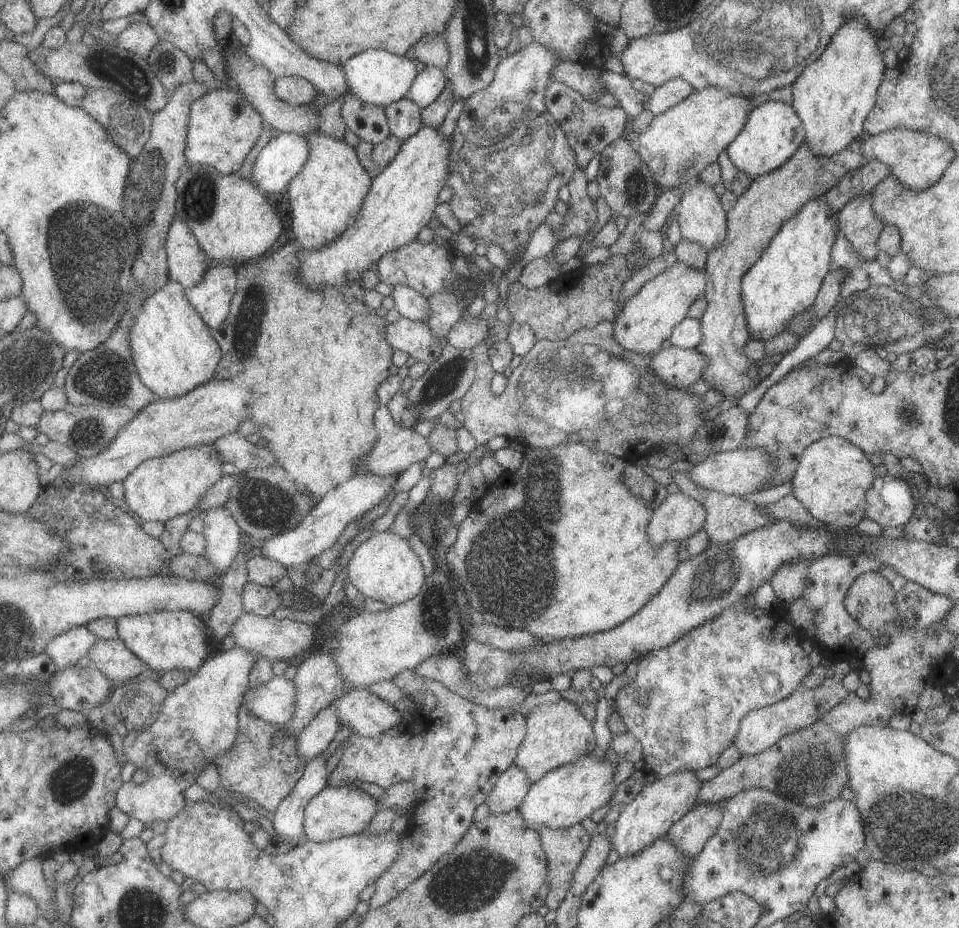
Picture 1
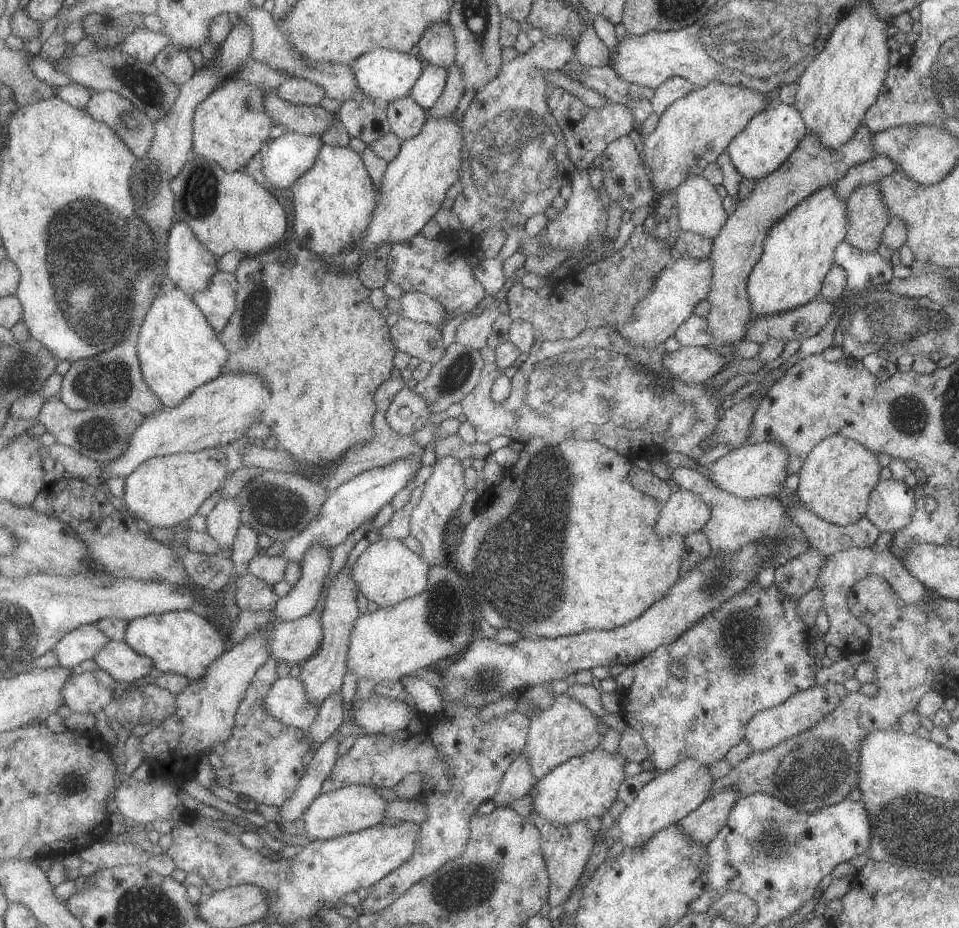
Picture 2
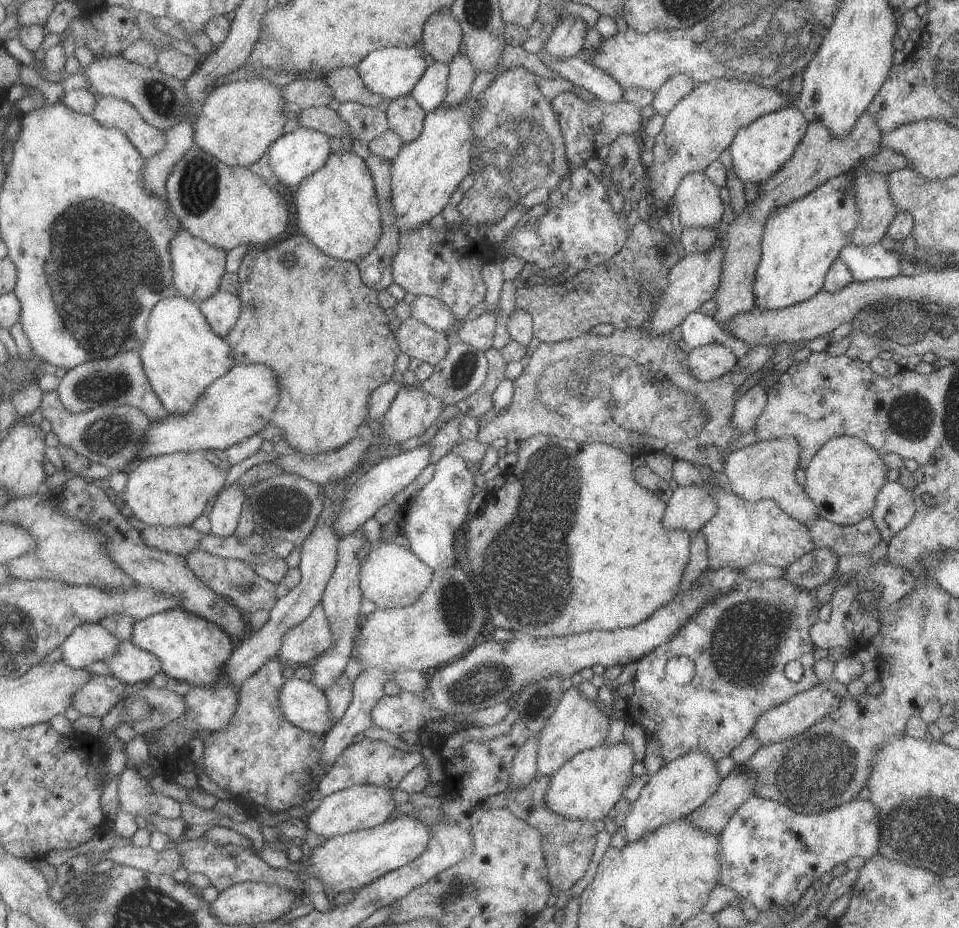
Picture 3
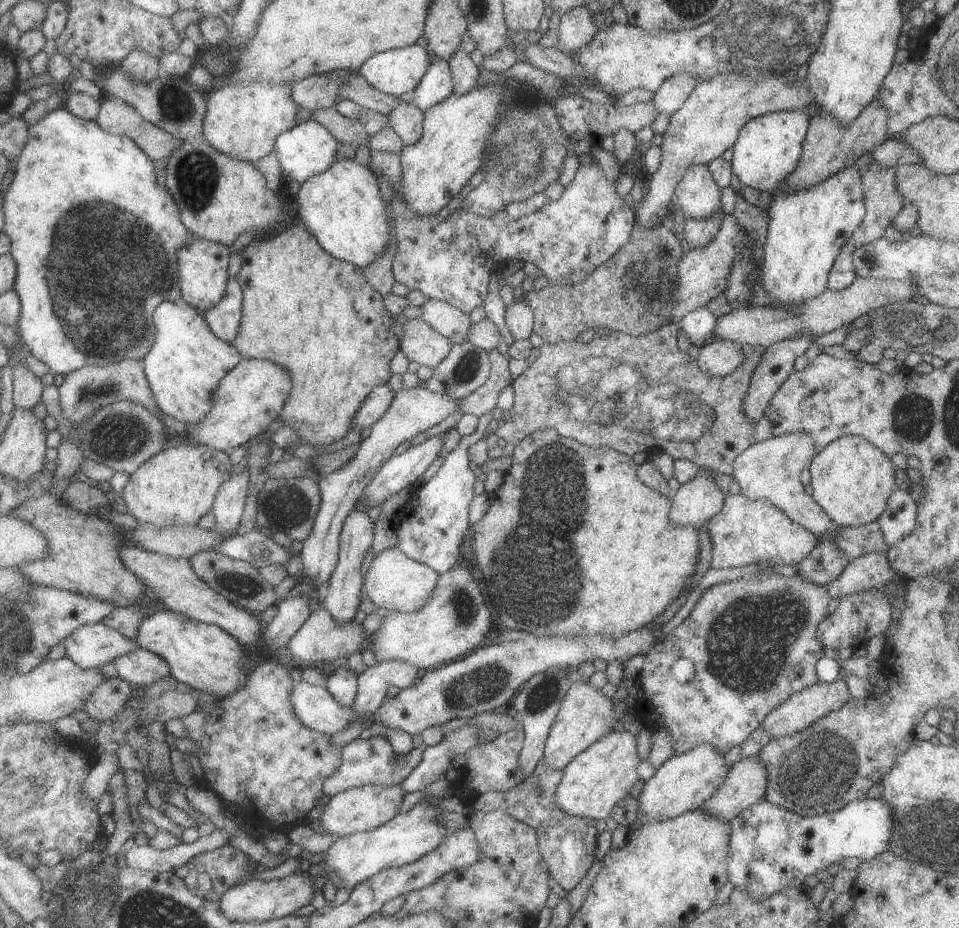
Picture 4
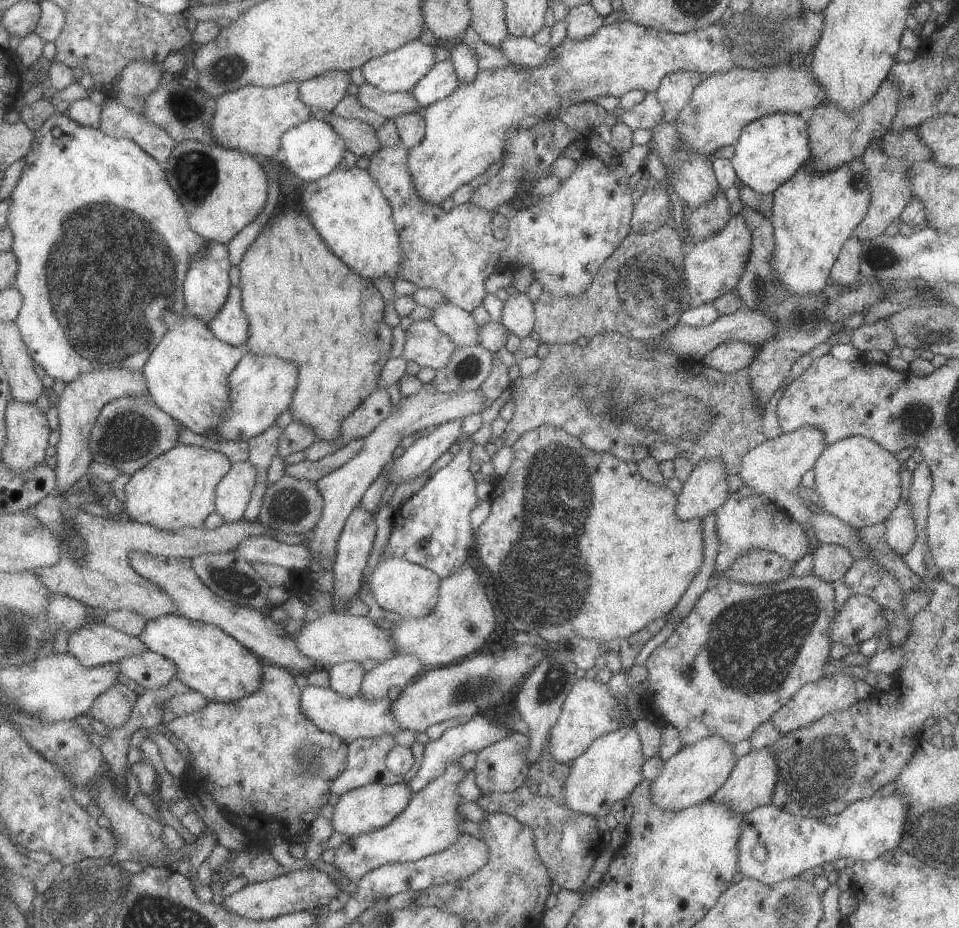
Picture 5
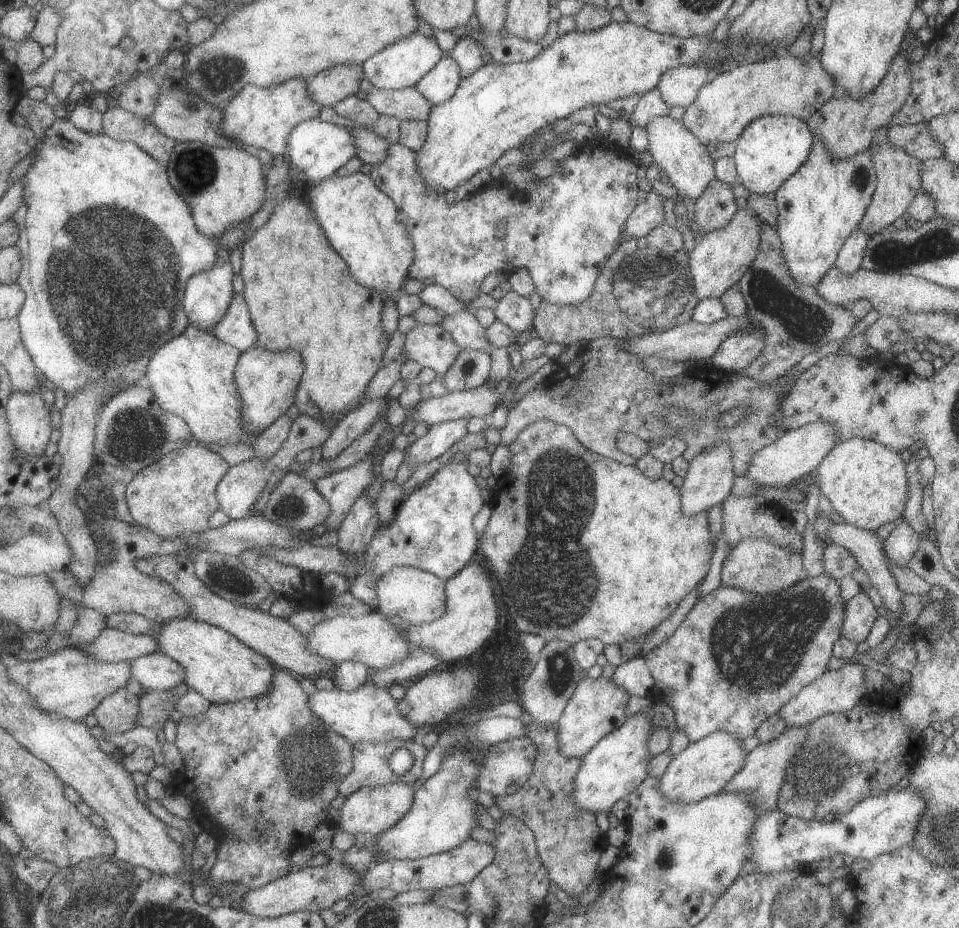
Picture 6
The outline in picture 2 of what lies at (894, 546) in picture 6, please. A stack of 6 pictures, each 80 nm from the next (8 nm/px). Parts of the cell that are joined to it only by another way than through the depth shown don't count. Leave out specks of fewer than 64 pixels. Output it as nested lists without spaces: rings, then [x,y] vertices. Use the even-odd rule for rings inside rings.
[[[894,478],[880,480],[872,489],[866,516],[880,532],[891,532],[910,524],[916,510],[917,489]]]

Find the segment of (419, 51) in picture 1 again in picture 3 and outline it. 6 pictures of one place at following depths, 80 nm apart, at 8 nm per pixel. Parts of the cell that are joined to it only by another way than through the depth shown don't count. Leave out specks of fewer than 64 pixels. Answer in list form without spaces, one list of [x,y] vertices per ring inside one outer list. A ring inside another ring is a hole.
[[[450,9],[433,12],[423,24],[424,52],[436,61],[450,64],[463,44],[463,30]]]

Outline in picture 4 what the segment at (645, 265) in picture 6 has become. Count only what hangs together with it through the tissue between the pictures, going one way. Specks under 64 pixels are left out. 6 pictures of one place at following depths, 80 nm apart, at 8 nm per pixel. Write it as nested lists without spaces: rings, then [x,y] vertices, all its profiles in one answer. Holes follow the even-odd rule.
[[[635,223],[630,240],[594,269],[585,281],[566,286],[551,284],[521,298],[533,310],[533,332],[543,337],[544,343],[556,344],[576,341],[588,328],[608,328],[639,337],[672,322],[677,290],[676,265],[684,256],[680,242],[674,231],[664,225],[647,229]]]

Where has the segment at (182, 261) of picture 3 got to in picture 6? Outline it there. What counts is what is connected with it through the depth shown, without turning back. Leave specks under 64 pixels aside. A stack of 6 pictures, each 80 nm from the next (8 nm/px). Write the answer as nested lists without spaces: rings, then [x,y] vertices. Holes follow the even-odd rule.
[[[220,246],[217,253],[217,261],[212,268],[188,279],[184,299],[184,312],[189,324],[209,333],[212,333],[214,327],[221,322],[235,296],[232,287],[234,271],[230,265],[230,255]]]

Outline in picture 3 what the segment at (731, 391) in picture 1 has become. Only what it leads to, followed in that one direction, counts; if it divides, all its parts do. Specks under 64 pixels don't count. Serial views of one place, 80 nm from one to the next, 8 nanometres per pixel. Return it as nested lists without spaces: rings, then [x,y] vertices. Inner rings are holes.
[[[868,109],[858,117],[854,128],[843,137],[834,136],[821,120],[808,123],[806,134],[796,147],[792,158],[770,180],[762,184],[757,199],[748,204],[722,236],[725,257],[720,286],[714,298],[717,300],[714,318],[724,332],[727,331],[727,320],[733,319],[739,312],[750,312],[757,305],[754,292],[756,271],[761,261],[765,224],[771,212],[807,195],[831,178],[854,170],[860,160],[872,157],[882,148],[880,144],[883,134],[876,117]]]

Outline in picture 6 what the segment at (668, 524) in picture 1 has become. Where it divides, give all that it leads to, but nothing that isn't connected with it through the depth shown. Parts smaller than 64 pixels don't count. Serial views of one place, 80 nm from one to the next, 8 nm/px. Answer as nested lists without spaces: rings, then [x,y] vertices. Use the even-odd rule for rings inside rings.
[[[722,443],[717,447],[708,447],[700,451],[689,461],[686,476],[681,487],[681,509],[686,516],[694,516],[699,512],[722,504],[731,494],[734,479],[737,478],[733,465],[733,450]]]

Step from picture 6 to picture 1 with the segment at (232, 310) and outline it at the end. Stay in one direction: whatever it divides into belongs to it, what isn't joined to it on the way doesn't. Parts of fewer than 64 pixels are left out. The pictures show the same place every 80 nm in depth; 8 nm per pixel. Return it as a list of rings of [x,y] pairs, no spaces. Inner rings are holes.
[[[222,264],[210,267],[198,286],[185,288],[185,295],[213,332],[228,318],[236,291],[236,268]]]

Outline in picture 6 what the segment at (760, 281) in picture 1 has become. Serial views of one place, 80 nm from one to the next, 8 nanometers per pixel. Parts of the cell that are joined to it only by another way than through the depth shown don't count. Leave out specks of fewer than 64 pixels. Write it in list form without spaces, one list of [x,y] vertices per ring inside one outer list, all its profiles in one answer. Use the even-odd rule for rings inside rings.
[[[814,138],[808,160],[774,193],[779,210],[777,233],[793,279],[801,285],[812,285],[815,288],[828,269],[835,266],[840,248],[861,224],[862,217],[872,202],[876,185],[877,170],[869,148],[854,156],[839,159],[833,157],[822,139]]]

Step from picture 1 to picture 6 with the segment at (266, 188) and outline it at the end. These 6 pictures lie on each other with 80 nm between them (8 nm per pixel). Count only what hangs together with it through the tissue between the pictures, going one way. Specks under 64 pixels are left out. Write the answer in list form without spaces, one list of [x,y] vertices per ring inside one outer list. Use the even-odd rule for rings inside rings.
[[[310,119],[298,123],[290,133],[286,159],[292,167],[298,167],[315,183],[329,178],[344,166],[352,157],[357,156],[353,134],[348,127],[327,123],[321,119]]]

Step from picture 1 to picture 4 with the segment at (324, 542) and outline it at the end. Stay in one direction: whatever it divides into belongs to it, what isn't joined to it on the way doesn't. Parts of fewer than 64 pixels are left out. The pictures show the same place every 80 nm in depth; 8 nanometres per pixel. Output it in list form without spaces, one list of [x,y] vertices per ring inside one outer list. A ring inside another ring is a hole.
[[[446,432],[412,445],[403,454],[394,454],[368,483],[361,500],[366,500],[367,506],[373,508],[418,480],[442,452],[444,440],[446,440]]]

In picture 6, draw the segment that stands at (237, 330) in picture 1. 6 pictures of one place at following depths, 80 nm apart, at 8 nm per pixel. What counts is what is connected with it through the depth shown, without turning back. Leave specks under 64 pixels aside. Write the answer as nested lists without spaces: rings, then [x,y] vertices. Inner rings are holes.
[[[287,194],[286,196],[280,196],[278,198],[277,205],[274,207],[270,218],[256,229],[252,236],[248,237],[241,244],[242,252],[242,267],[241,277],[244,283],[244,293],[246,302],[249,306],[251,319],[255,329],[257,330],[257,344],[262,348],[271,351],[287,351],[288,348],[296,348],[302,352],[303,361],[305,364],[305,371],[303,372],[299,389],[296,393],[296,402],[301,413],[305,415],[316,417],[317,419],[324,419],[325,421],[331,421],[336,419],[337,422],[342,418],[342,414],[346,414],[348,410],[352,410],[356,403],[364,396],[366,387],[372,380],[372,377],[382,368],[383,360],[382,355],[388,347],[390,337],[384,330],[381,323],[381,312],[386,304],[383,302],[383,298],[379,296],[373,290],[366,288],[364,285],[358,284],[356,279],[351,275],[348,265],[344,262],[344,259],[332,248],[324,229],[321,227],[316,215],[313,214],[313,210],[308,201],[305,201],[302,197],[296,197]]]

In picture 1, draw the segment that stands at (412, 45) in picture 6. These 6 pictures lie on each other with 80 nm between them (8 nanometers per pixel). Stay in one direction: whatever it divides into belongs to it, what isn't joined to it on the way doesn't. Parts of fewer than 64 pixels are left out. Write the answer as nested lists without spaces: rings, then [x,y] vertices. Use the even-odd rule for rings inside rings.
[[[368,49],[352,58],[344,64],[344,72],[349,84],[349,92],[361,101],[387,107],[390,103],[407,96],[416,75],[418,64],[405,56],[400,56],[387,50]]]

